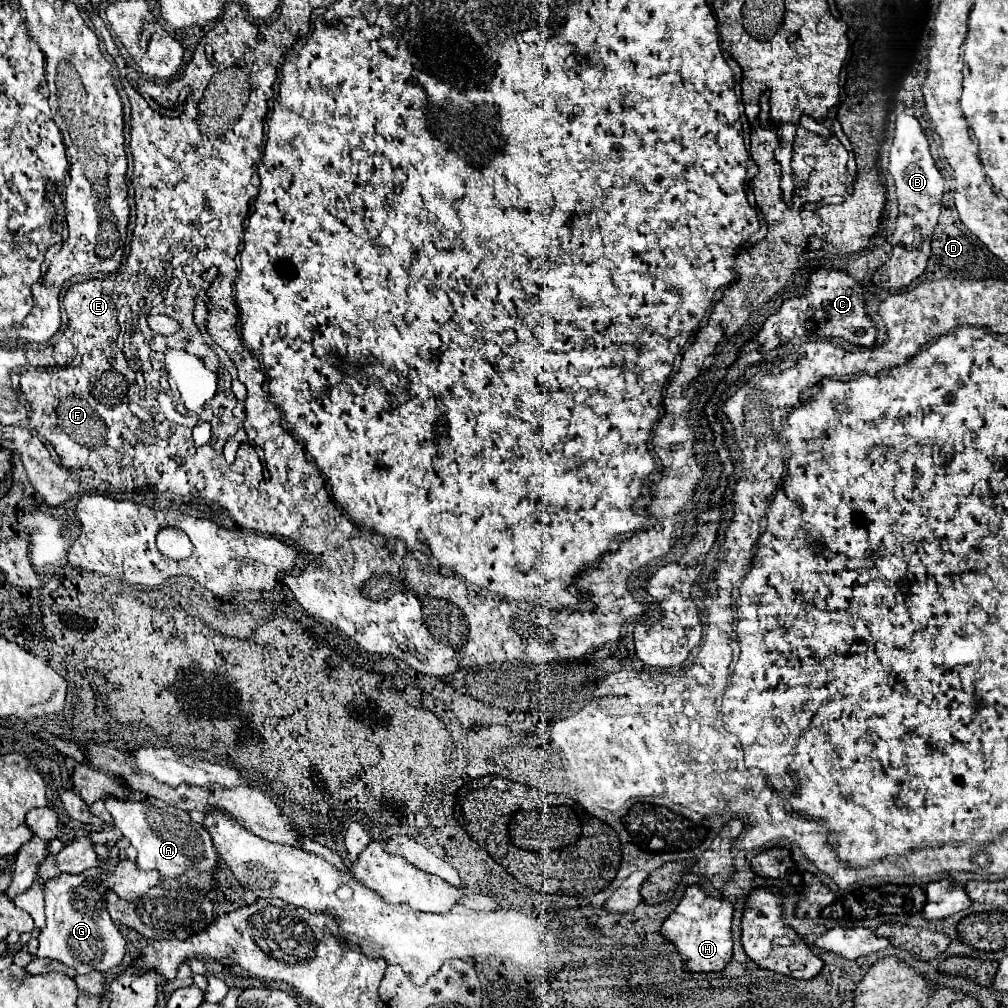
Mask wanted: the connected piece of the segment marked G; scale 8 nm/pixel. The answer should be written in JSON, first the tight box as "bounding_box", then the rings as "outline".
{"bounding_box":[37,868,125,974],"outline":[[[89,868],[81,874],[61,874],[45,884],[45,916],[47,916],[47,926],[39,934],[39,950],[37,956],[41,958],[51,958],[59,960],[71,968],[77,970],[77,974],[89,974],[93,970],[97,972],[107,972],[115,966],[119,966],[125,958],[125,940],[119,932],[119,928],[113,924],[109,912],[107,912],[107,902],[105,902],[105,892],[107,886],[101,882],[101,872],[103,868]]]}

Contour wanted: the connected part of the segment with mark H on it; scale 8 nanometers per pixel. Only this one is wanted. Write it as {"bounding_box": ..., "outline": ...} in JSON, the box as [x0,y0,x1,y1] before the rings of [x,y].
{"bounding_box":[661,886,733,972],"outline":[[[689,886],[671,912],[671,916],[663,922],[661,934],[673,942],[683,958],[683,968],[689,972],[719,972],[731,960],[731,918],[733,906],[725,900],[715,900],[703,892],[701,886]]]}

